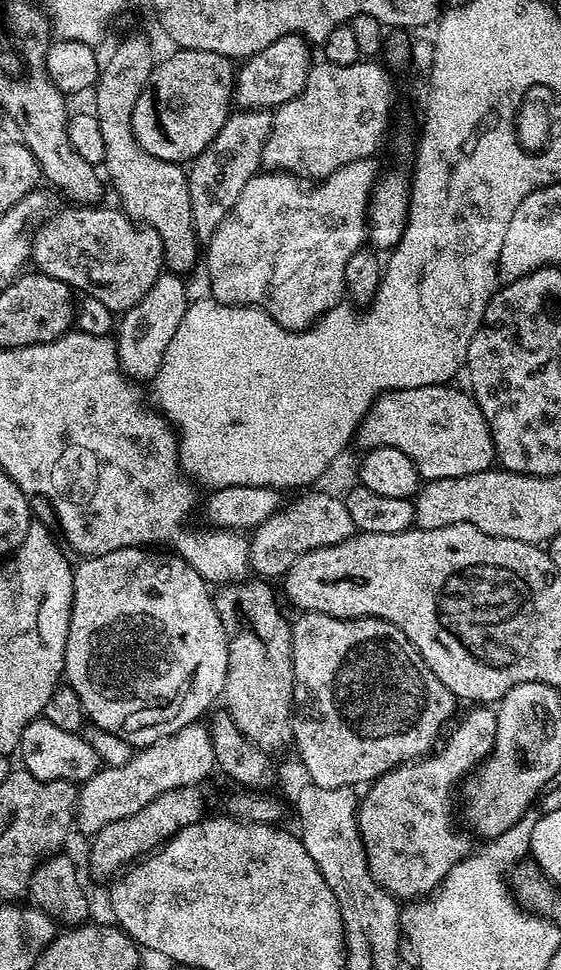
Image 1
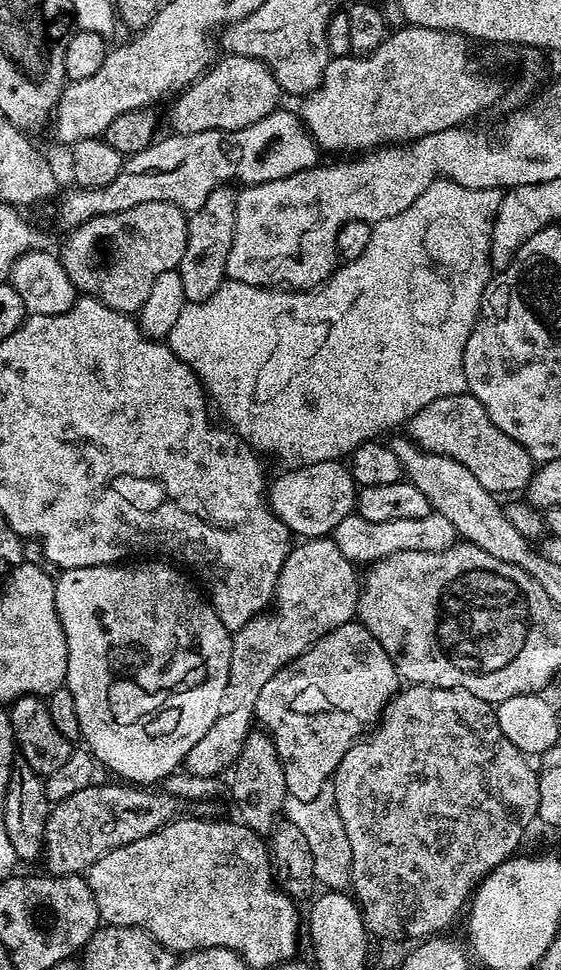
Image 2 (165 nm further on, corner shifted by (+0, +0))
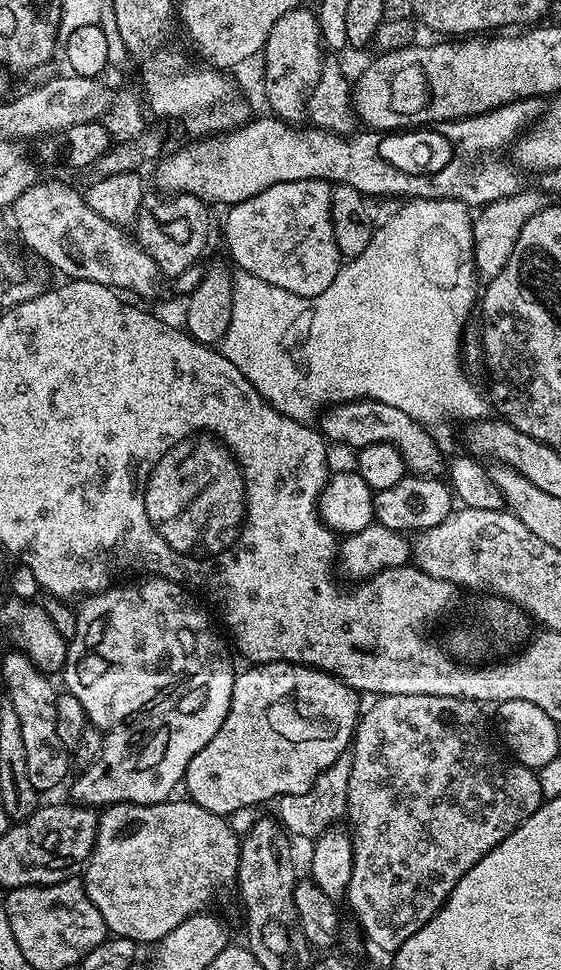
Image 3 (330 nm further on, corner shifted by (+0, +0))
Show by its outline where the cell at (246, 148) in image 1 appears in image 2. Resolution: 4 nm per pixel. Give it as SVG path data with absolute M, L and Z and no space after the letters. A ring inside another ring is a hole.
M228 186L216 188L198 211L188 216L188 241L178 269L187 303L197 304L210 298L210 294L214 294L227 277L226 258L230 258L230 246L234 242L236 229L237 193L232 190Z

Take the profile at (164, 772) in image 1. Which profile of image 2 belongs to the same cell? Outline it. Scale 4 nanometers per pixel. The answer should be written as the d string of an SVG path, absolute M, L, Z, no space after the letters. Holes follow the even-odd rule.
M308 538L293 547L278 574L274 607L231 633L230 674L222 694L224 711L214 726L206 730L202 742L190 750L186 761L190 775L216 776L223 768L224 771L231 769L248 733L253 731L262 686L326 634L338 630L338 626L353 623L361 591L362 576L357 565L348 560L330 538Z

